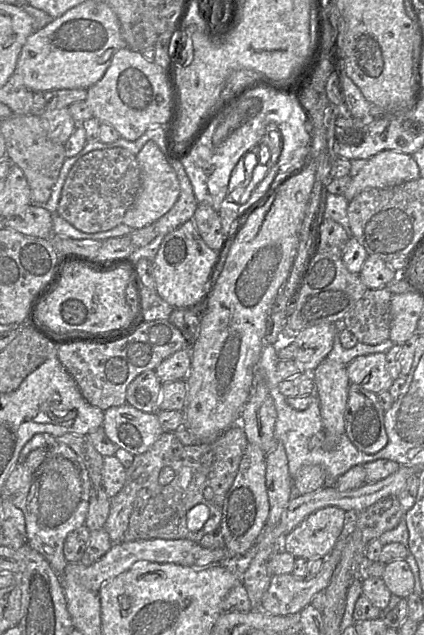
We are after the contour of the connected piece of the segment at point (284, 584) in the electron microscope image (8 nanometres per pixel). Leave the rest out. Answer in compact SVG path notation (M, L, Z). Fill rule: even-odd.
M339 538L334 549L324 558L320 571L313 577L296 578L292 574L272 575L270 586L262 597L261 610L278 616L300 614L311 604L312 598L329 585L345 544L346 540Z

